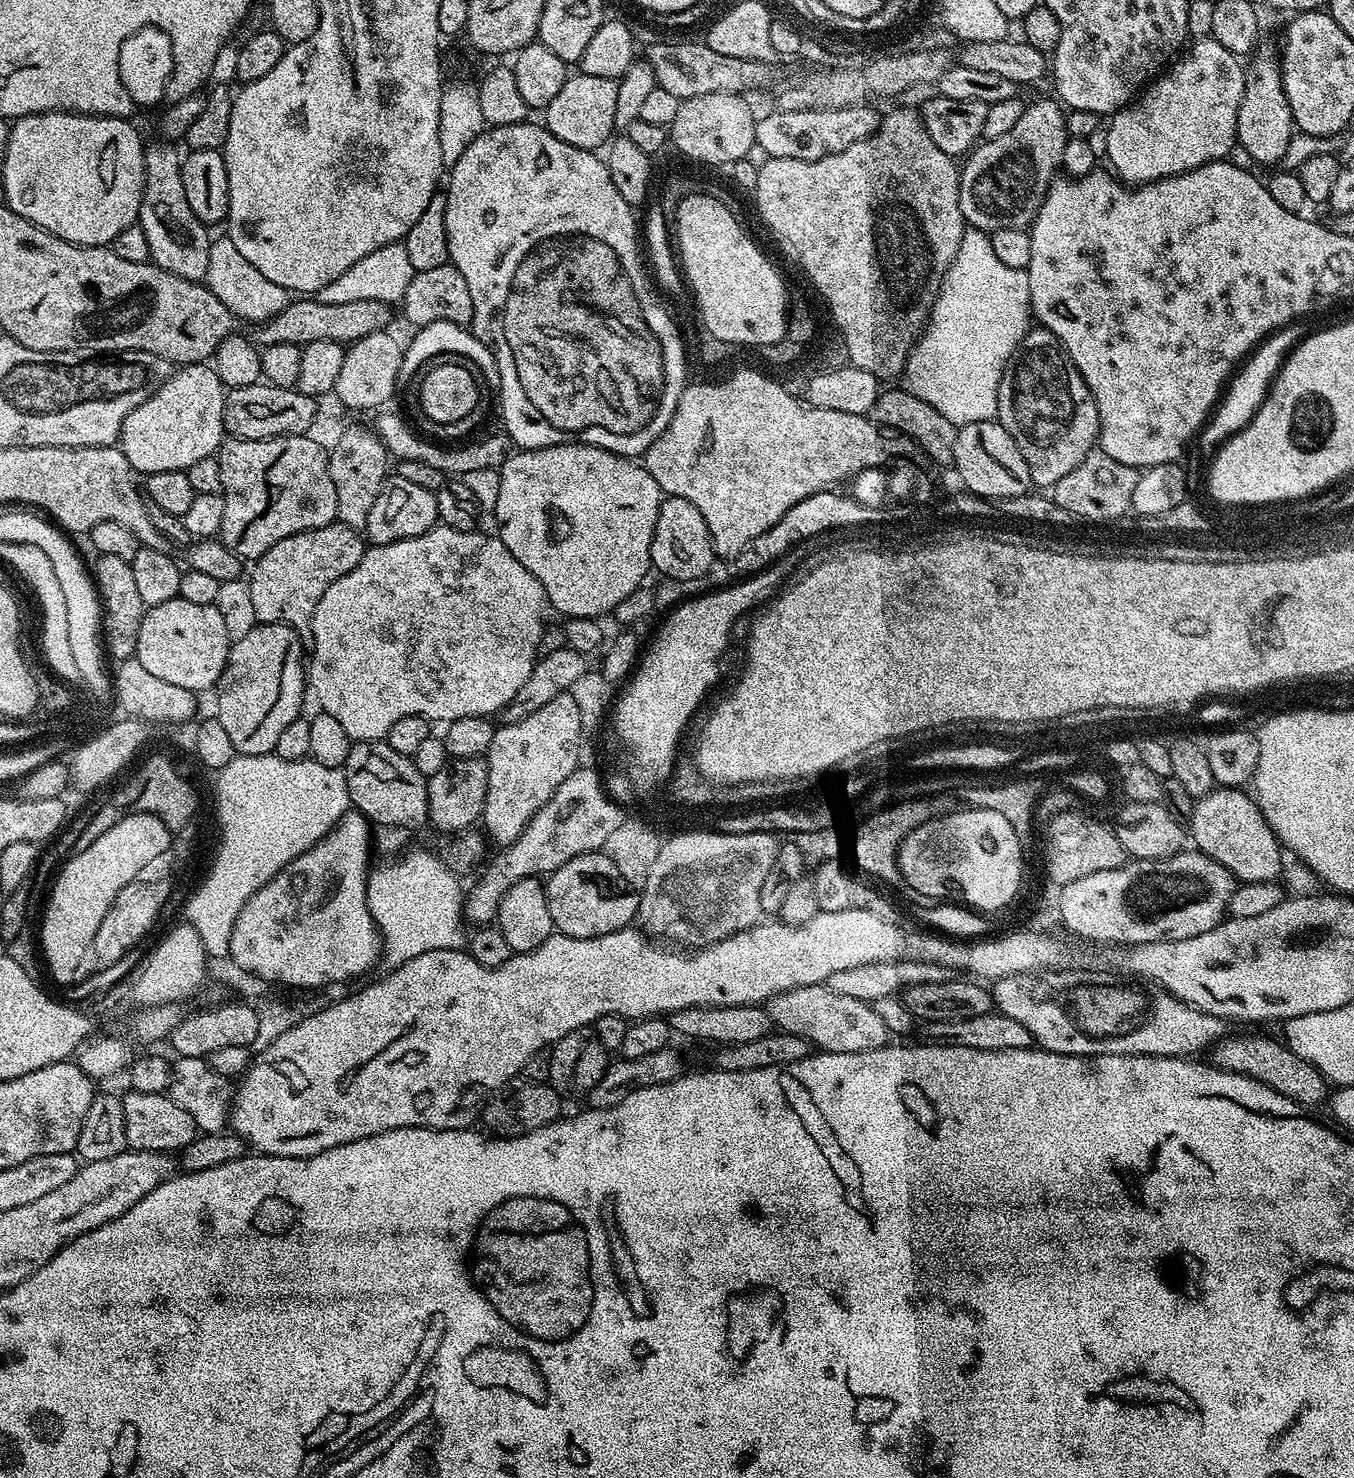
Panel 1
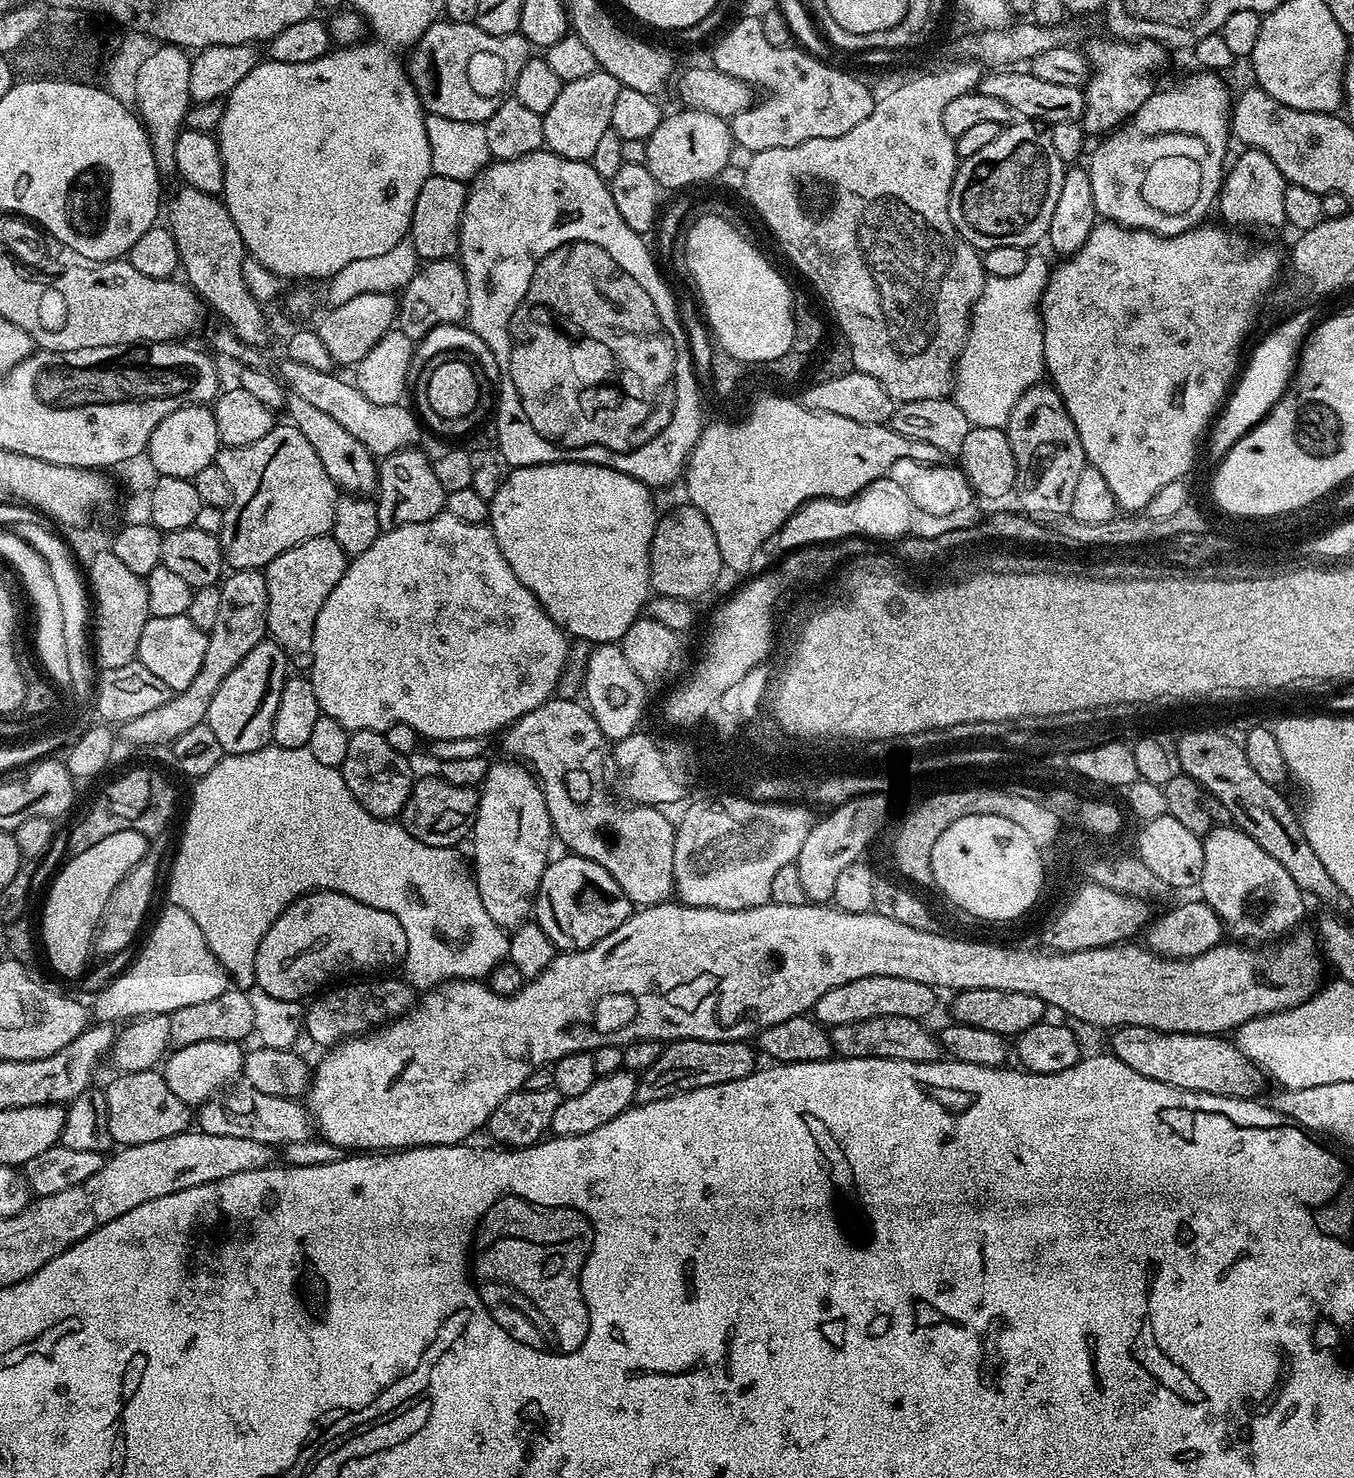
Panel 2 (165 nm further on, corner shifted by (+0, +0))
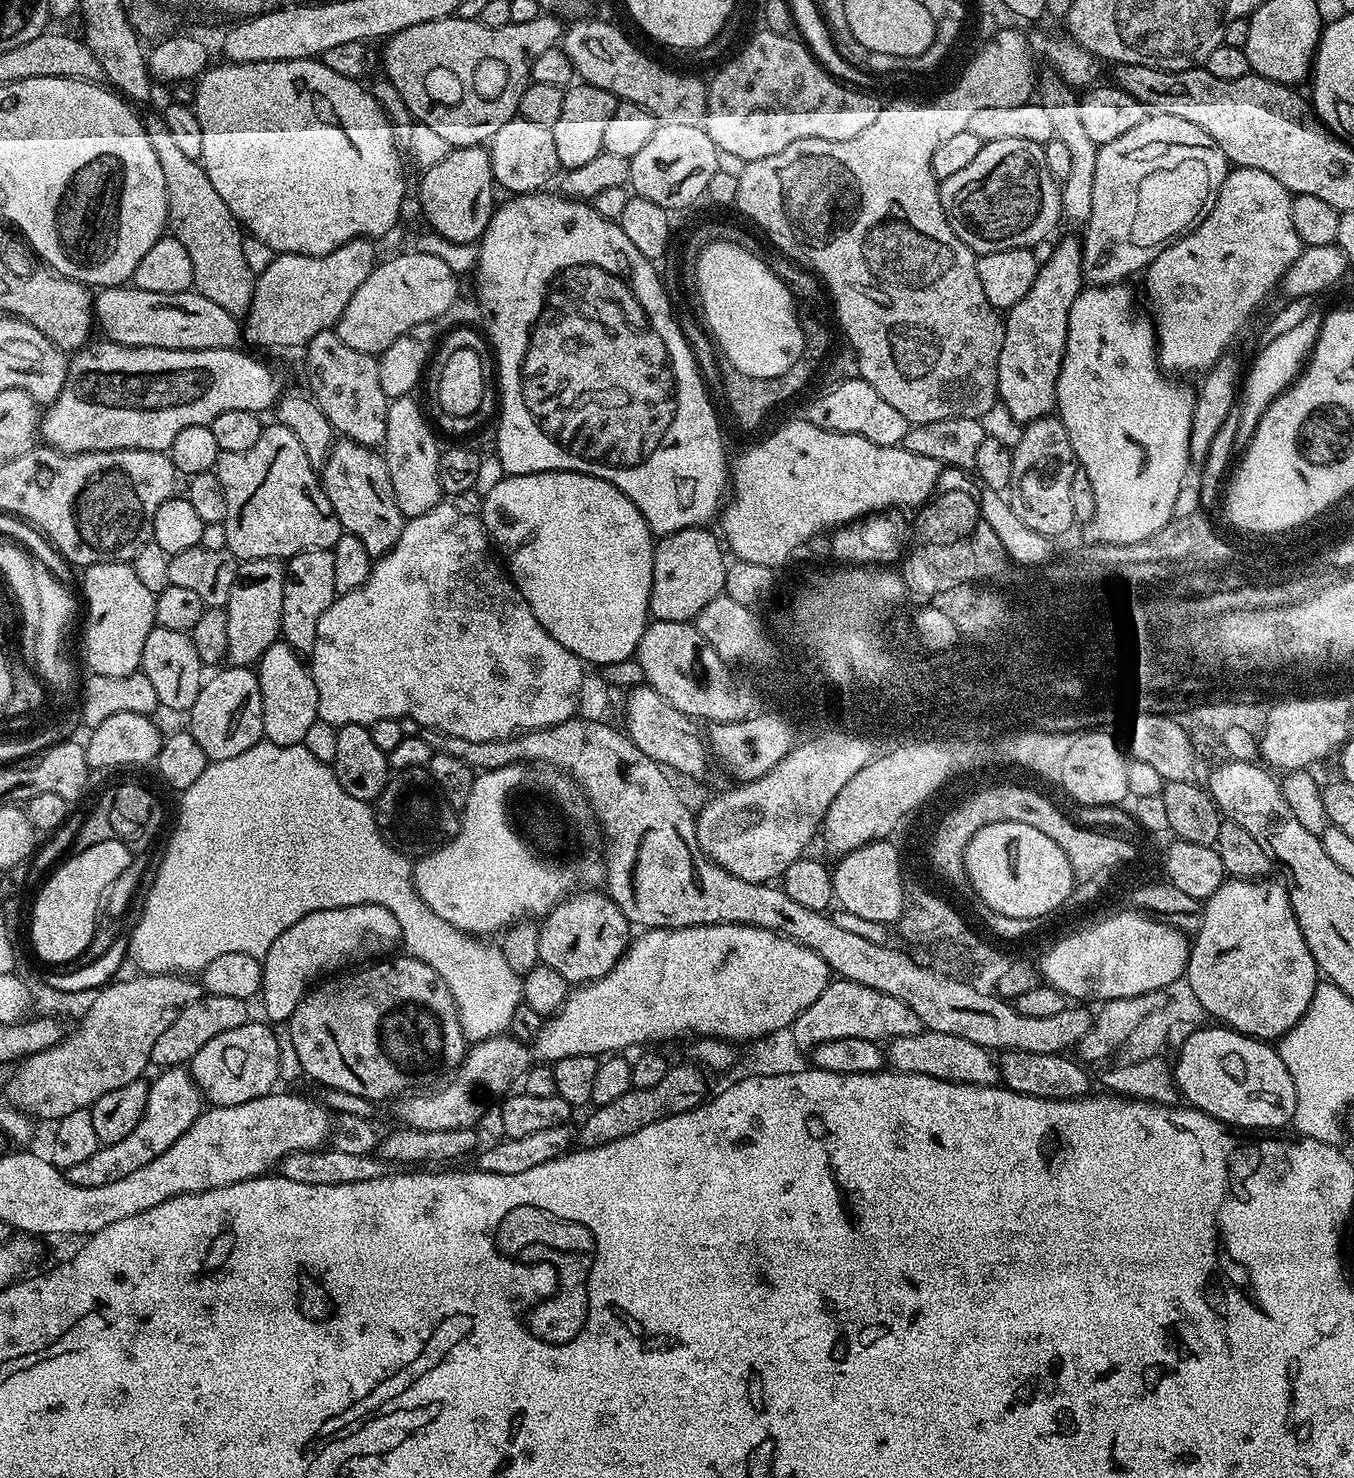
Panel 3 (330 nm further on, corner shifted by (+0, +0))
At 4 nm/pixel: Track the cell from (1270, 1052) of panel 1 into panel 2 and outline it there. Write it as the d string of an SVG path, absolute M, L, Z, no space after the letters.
M1126 1024L1115 1029L1111 1036L1111 1055L1126 1062L1130 1070L1138 1070L1138 1074L1154 1078L1154 1082L1166 1082L1166 1086L1178 1086L1182 1090L1245 1098L1257 1097L1264 1088L1264 1069L1223 1035L1163 1032L1137 1024Z

